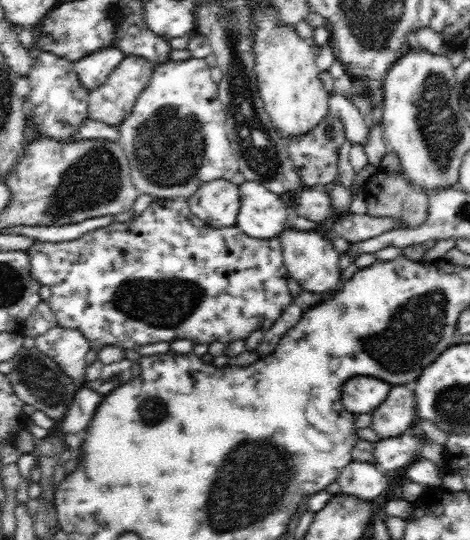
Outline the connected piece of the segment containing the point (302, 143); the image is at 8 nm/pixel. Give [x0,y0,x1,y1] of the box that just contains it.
[288,115,347,188]

